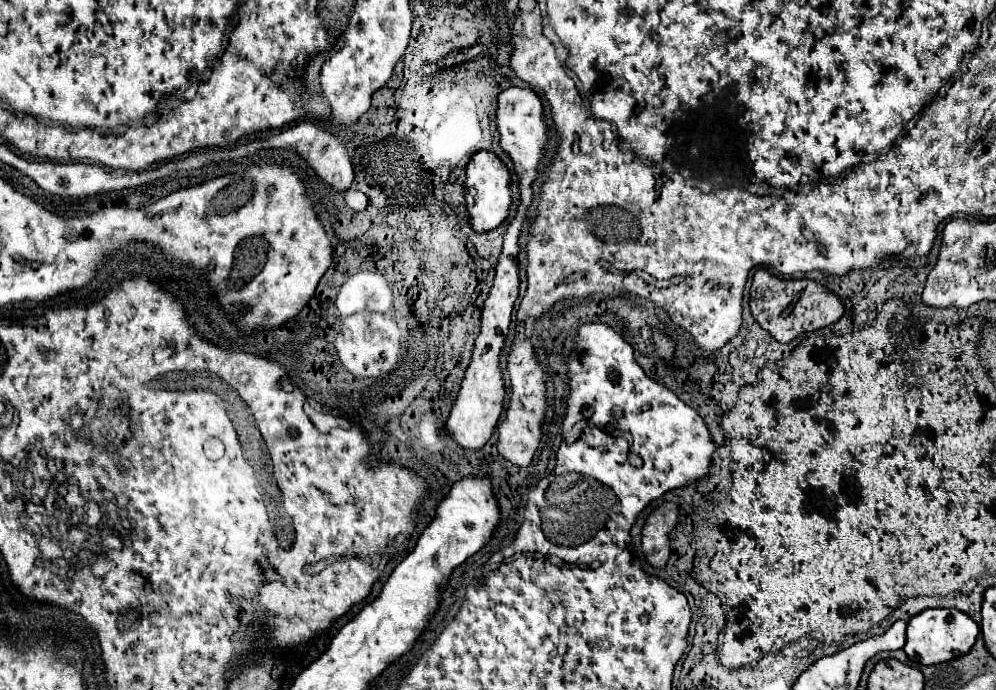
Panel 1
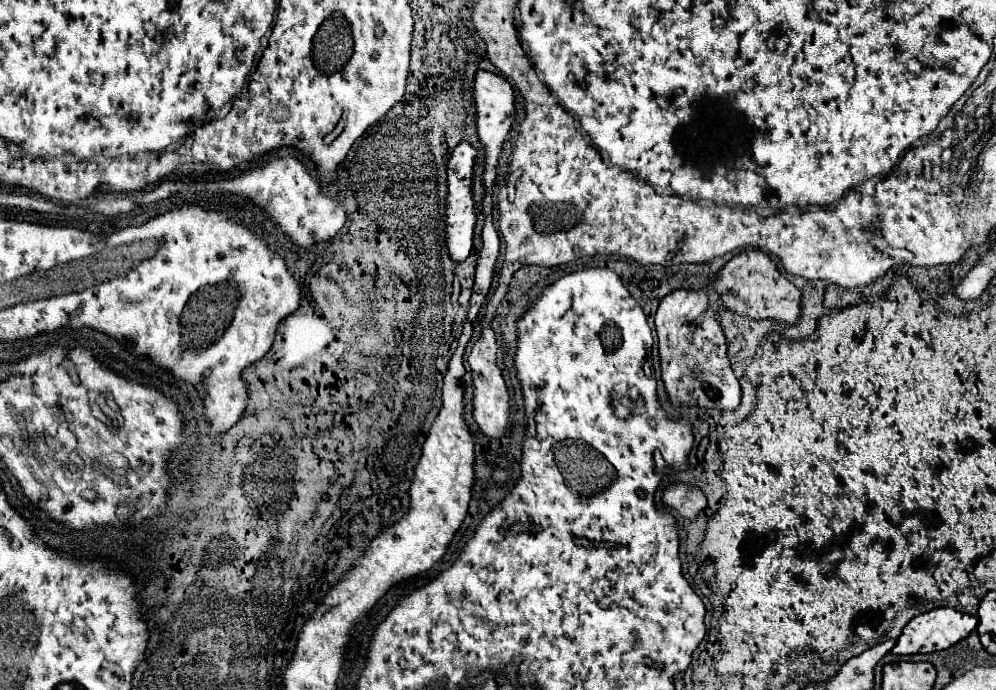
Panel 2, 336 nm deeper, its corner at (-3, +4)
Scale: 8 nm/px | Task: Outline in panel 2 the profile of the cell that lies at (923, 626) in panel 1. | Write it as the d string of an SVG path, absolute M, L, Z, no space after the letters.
M933 608L925 614L915 616L901 632L901 636L897 638L895 648L891 650L893 654L929 654L929 652L937 652L937 650L945 650L953 644L957 644L959 640L967 638L973 630L977 628L977 618L965 612L959 612L955 608Z

